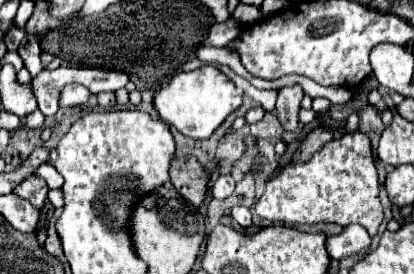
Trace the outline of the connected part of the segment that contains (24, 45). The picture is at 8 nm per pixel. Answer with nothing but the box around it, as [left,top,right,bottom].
[17,35,43,77]

